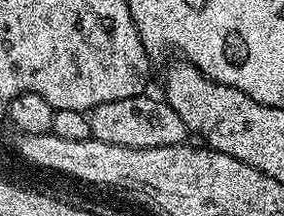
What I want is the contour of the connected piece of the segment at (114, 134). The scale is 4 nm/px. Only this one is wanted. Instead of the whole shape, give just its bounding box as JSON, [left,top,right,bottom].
[88,93,187,148]

